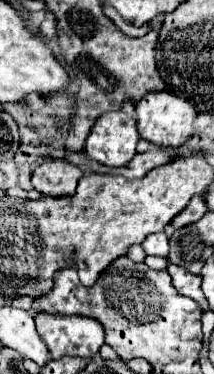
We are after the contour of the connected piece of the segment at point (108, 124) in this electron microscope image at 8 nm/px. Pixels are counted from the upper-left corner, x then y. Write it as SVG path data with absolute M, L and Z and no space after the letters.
M107 111L89 131L85 153L109 167L121 167L137 153L137 139L139 133L133 117L129 117L125 111Z

